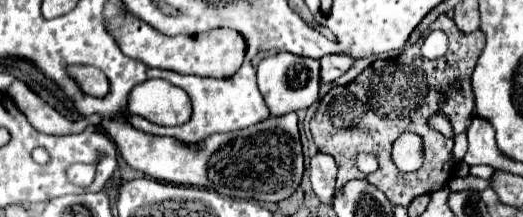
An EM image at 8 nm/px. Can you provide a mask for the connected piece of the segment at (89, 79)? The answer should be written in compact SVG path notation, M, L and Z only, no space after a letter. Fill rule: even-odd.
M73 65L71 69L67 69L67 73L71 73L71 79L79 85L83 93L95 97L104 97L107 94L107 77L101 69L89 65Z

